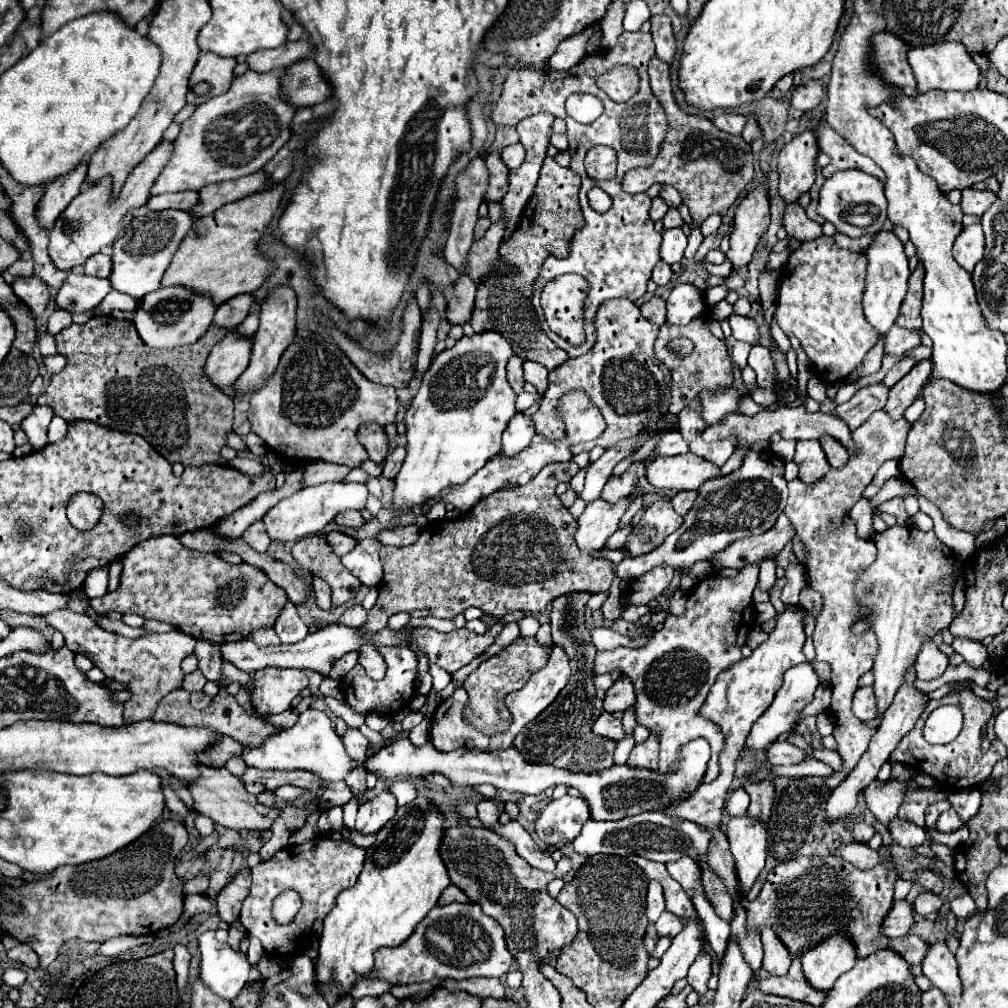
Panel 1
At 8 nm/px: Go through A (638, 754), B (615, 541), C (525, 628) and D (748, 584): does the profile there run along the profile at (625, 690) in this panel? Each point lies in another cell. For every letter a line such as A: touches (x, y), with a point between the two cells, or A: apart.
A: apart
B: apart
C: apart
D: touches (631, 684)

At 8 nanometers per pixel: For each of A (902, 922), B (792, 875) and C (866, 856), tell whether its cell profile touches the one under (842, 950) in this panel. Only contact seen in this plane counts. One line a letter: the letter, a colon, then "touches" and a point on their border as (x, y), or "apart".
A: apart
B: touches (835, 932)
C: apart

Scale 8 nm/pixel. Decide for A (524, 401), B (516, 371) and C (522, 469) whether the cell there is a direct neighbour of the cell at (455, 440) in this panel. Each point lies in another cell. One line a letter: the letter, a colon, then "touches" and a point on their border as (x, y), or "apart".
A: touches (514, 403)
B: touches (507, 379)
C: touches (470, 476)

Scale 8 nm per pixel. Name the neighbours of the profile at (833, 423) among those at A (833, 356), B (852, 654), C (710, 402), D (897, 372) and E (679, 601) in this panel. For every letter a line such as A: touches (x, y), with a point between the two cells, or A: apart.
A: apart
B: touches (851, 443)
C: touches (721, 419)
D: apart
E: apart

